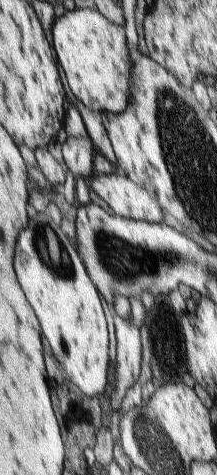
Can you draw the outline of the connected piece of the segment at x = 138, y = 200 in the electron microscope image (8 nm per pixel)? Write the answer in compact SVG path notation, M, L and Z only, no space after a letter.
M115 169L111 174L92 175L88 179L93 192L103 200L105 207L117 216L128 218L129 220L138 220L139 222L150 222L151 224L163 223L162 208L157 204L154 195L150 195L146 188L135 184L129 180L124 173Z

